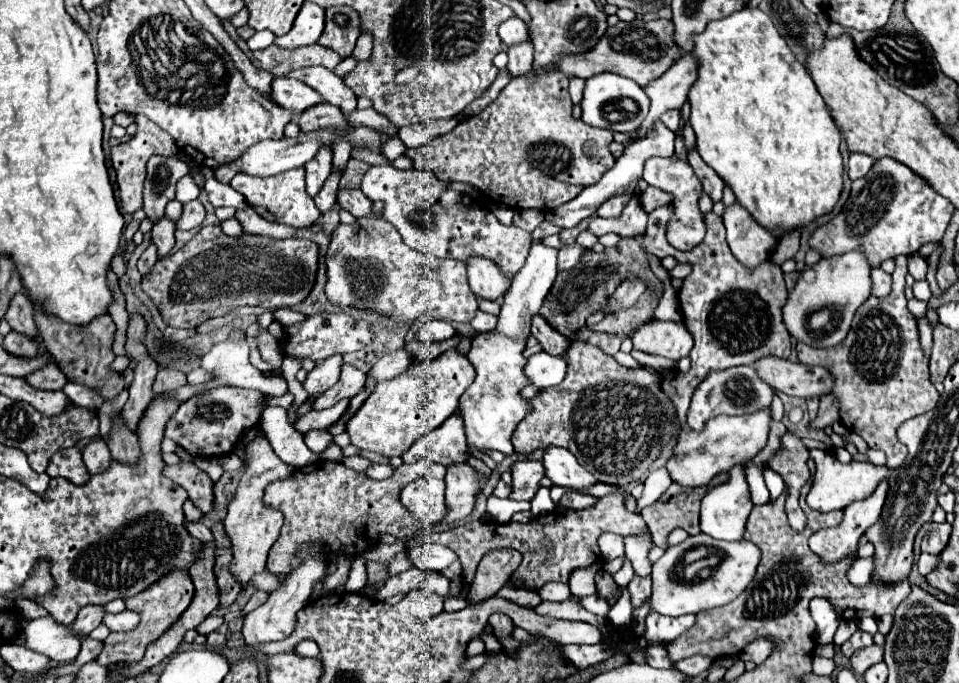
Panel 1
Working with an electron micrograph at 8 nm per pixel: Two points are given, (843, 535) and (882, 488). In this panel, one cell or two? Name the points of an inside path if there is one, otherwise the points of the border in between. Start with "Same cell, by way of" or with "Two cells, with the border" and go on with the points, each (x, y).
Same cell, by way of (849, 515), (867, 505)

